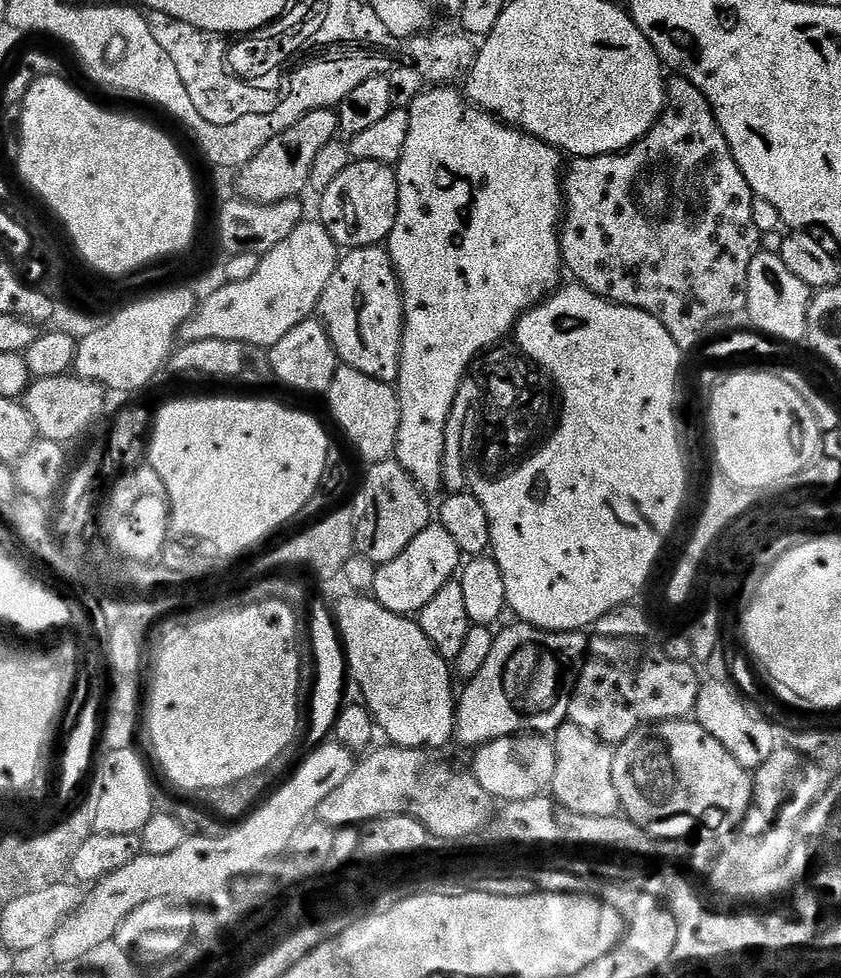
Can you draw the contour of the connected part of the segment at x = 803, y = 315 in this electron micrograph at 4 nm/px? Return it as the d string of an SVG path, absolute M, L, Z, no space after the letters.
M759 251L750 262L748 271L748 306L746 316L752 319L755 331L777 341L800 340L808 335L808 304L812 300L813 289L790 274L786 262L780 255Z

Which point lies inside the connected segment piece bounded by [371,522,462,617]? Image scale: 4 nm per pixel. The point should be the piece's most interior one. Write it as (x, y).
(404, 586)

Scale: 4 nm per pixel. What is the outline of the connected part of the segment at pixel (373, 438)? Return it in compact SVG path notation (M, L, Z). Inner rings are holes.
M340 366L334 374L334 382L330 382L326 400L337 426L352 439L357 454L364 462L377 464L395 453L400 425L400 398L393 385L378 382L370 378L370 374L362 374L362 370Z

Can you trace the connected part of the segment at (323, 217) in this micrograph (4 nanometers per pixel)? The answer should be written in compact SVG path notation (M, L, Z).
M352 160L326 186L319 197L319 223L334 238L341 249L375 248L383 245L394 230L394 222L398 218L398 178L393 165L382 162L362 162Z

